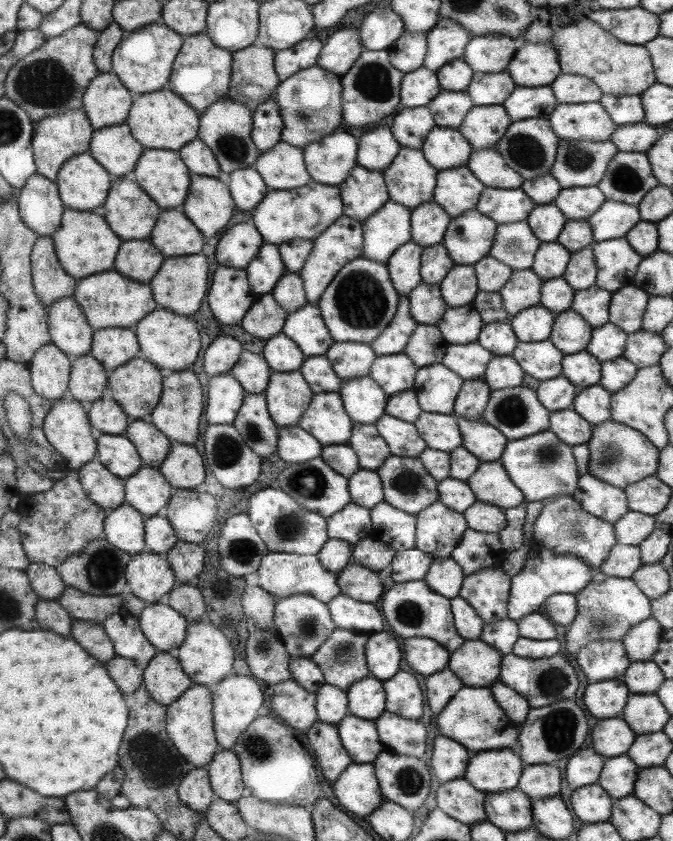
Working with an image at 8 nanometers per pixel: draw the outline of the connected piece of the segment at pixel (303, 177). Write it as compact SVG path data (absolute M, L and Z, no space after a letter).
M281 140L258 155L254 169L269 191L298 189L311 180L305 169L302 149Z

